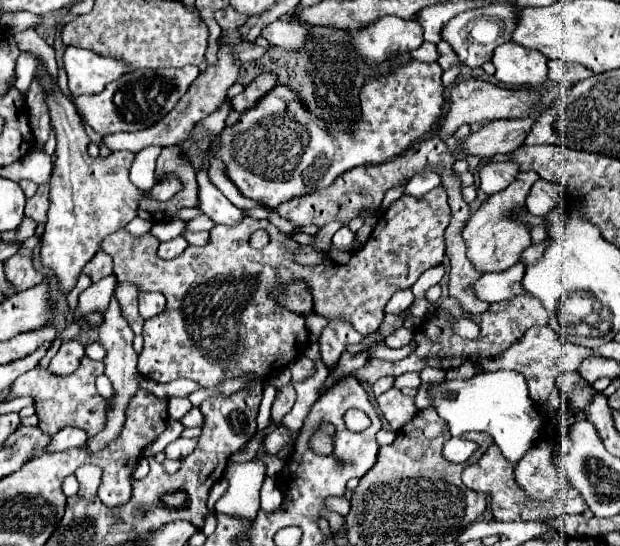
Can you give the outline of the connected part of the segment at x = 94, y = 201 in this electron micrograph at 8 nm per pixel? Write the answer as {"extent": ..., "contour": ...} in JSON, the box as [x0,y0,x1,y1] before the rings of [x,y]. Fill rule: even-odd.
{"extent":[38,64,148,294],"contour":[[[42,64],[38,70],[44,74],[42,86],[46,90],[46,102],[50,110],[50,122],[56,132],[56,168],[50,180],[50,210],[46,230],[42,234],[42,264],[52,268],[60,278],[62,292],[68,294],[76,284],[76,278],[86,262],[100,250],[100,244],[112,232],[124,228],[136,214],[138,200],[148,194],[128,180],[128,168],[134,158],[130,152],[110,152],[110,156],[90,158],[86,154],[88,136],[80,124],[80,116],[72,102],[56,88],[56,96],[50,96],[52,80]]]}

